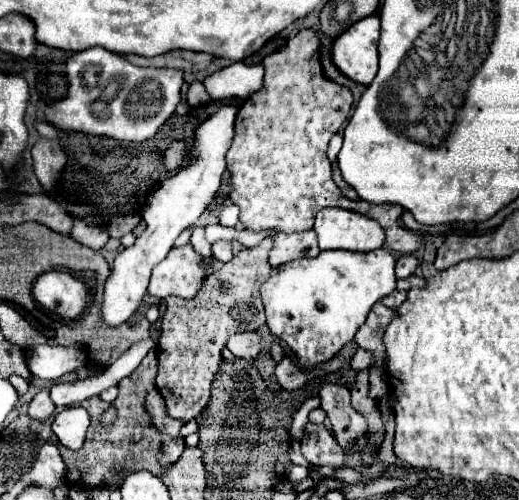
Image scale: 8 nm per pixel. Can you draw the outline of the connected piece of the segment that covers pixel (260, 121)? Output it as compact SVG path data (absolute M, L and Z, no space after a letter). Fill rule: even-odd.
M297 33L291 41L287 41L285 47L265 57L263 67L265 67L265 85L261 91L257 91L255 95L247 99L249 105L243 105L239 109L237 121L235 121L235 139L227 151L227 171L231 173L231 183L233 183L233 191L229 197L241 209L239 219L245 225L245 229L249 231L273 229L277 233L307 231L311 229L311 221L321 209L341 207L341 209L349 209L349 211L355 211L355 213L361 213L379 221L379 225L387 233L387 239L385 239L387 249L399 251L399 253L417 251L421 247L423 237L415 231L399 227L403 207L371 205L363 199L349 201L333 183L331 163L327 159L327 143L345 123L353 105L353 95L347 87L331 83L329 79L323 77L323 71L319 67L319 47L307 45L307 43L301 45L301 37Z

